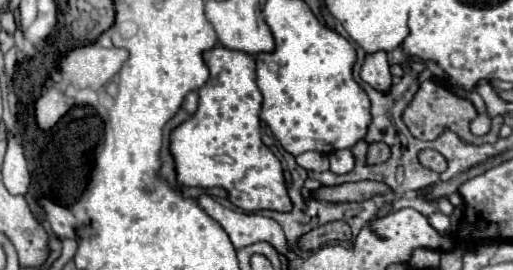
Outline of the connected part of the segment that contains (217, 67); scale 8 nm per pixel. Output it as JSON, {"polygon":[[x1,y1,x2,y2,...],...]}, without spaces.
{"polygon":[[217,46,205,54,205,62,209,66,211,78,199,90,199,108,197,112,183,122,179,128,171,132,171,154,175,156,177,164,177,180,183,186,197,186,197,188,215,188,221,186,229,192,229,200,245,210,277,210,277,212,291,212,293,204,287,194,287,184,283,176,283,166,279,158,261,142,261,90,255,82,255,60,245,52,233,52,223,46]]}

